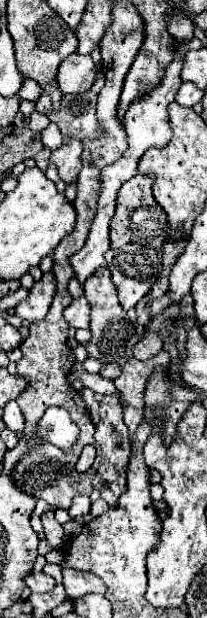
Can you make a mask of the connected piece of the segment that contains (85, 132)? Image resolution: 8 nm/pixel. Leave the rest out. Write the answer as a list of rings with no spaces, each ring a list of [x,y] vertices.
[[[96,92],[76,94],[76,114],[72,114],[68,108],[54,112],[50,96],[42,94],[36,102],[36,110],[54,122],[64,136],[78,138],[78,140],[94,140],[104,134],[104,130],[98,124],[96,118]]]

